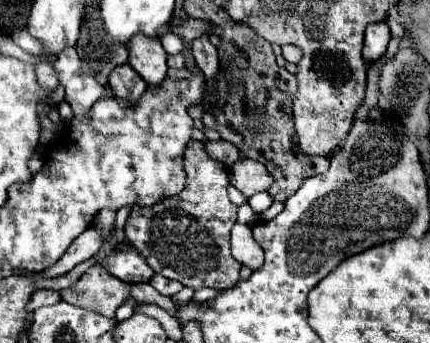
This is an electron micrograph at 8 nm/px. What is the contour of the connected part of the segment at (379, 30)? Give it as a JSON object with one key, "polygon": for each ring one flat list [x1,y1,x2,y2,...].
{"polygon":[[375,22,375,24,369,24,365,28,365,46,363,46,363,58,367,62,373,62,377,58,381,58,387,50,387,44,389,44,389,38,391,38,391,32,389,32,389,26,387,22]]}

